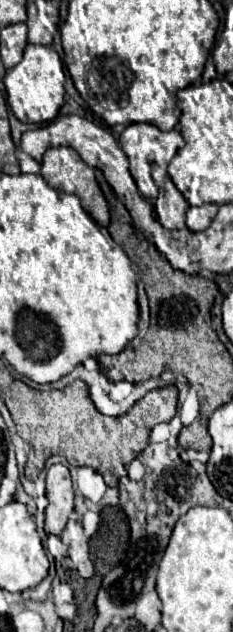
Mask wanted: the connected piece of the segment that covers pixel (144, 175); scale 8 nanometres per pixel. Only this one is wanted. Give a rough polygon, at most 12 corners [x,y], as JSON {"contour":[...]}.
{"contour":[[130,124],[120,146],[144,198],[154,200],[184,138]]}

